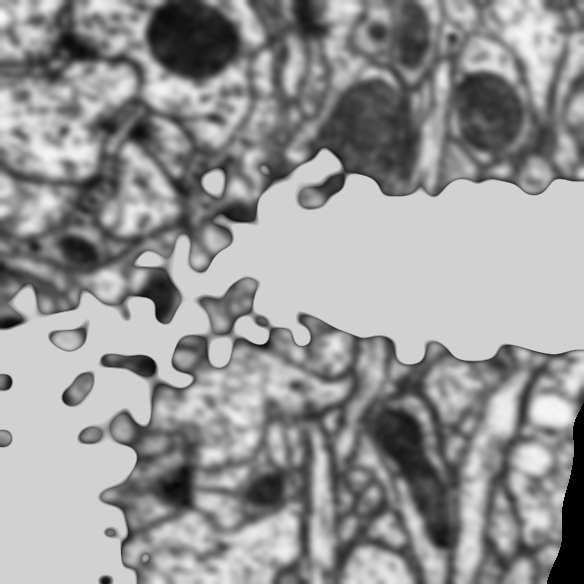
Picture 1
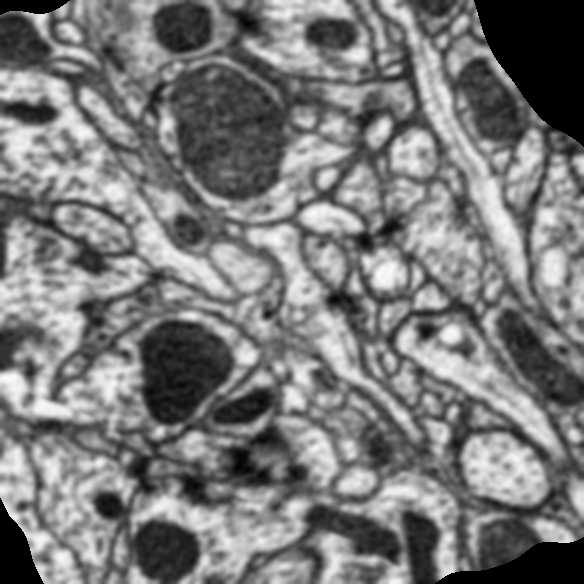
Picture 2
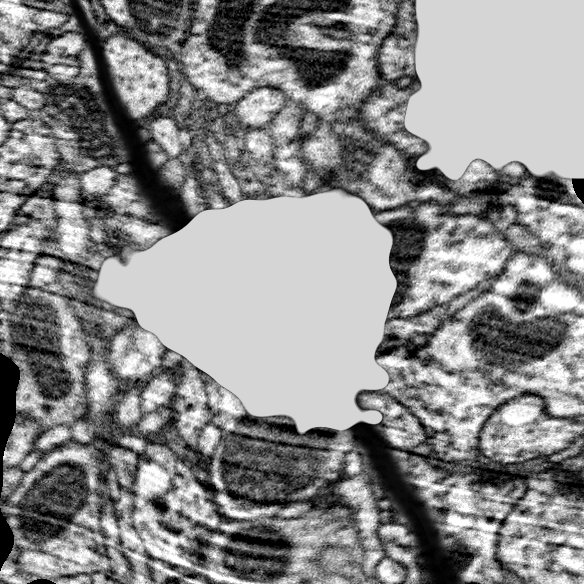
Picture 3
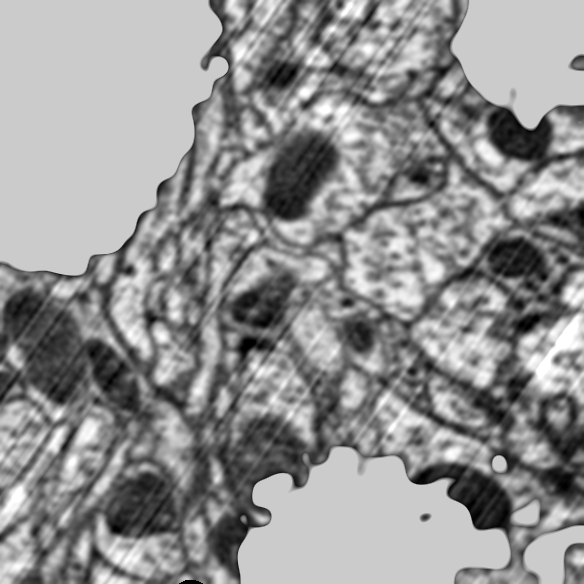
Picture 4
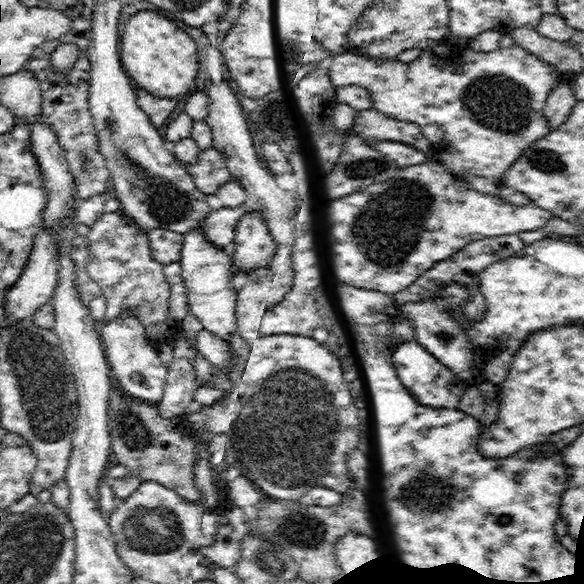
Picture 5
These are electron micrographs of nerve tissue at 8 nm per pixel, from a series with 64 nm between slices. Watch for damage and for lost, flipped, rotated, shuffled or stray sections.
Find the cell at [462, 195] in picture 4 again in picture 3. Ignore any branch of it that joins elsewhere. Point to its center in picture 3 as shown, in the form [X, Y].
[400, 262]

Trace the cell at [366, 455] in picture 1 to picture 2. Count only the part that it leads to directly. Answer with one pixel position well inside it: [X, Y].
[404, 382]

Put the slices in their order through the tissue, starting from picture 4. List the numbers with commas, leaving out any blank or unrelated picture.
4, 1, 5, 2, 3

